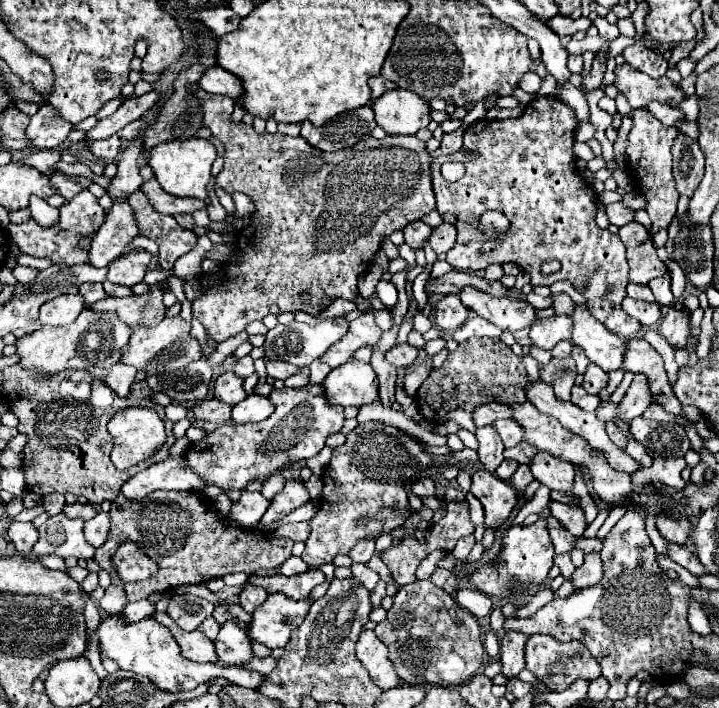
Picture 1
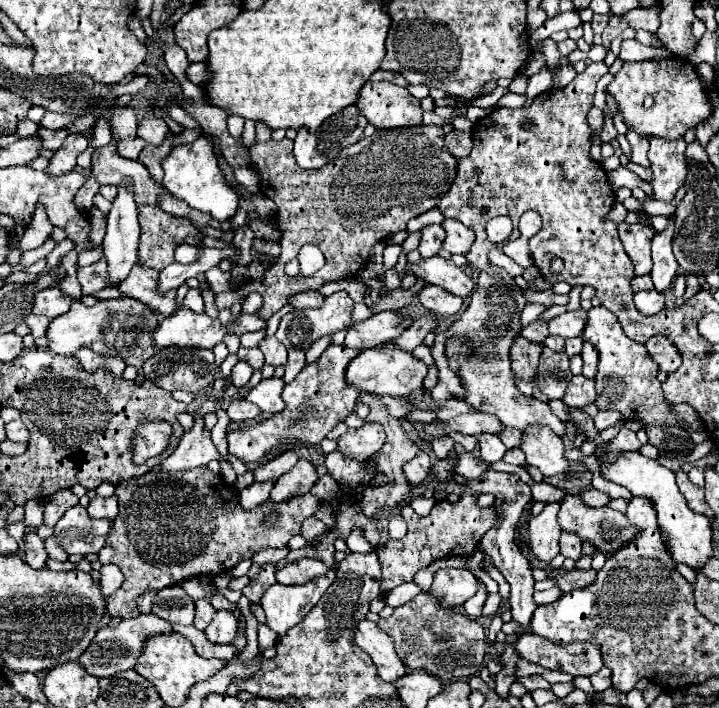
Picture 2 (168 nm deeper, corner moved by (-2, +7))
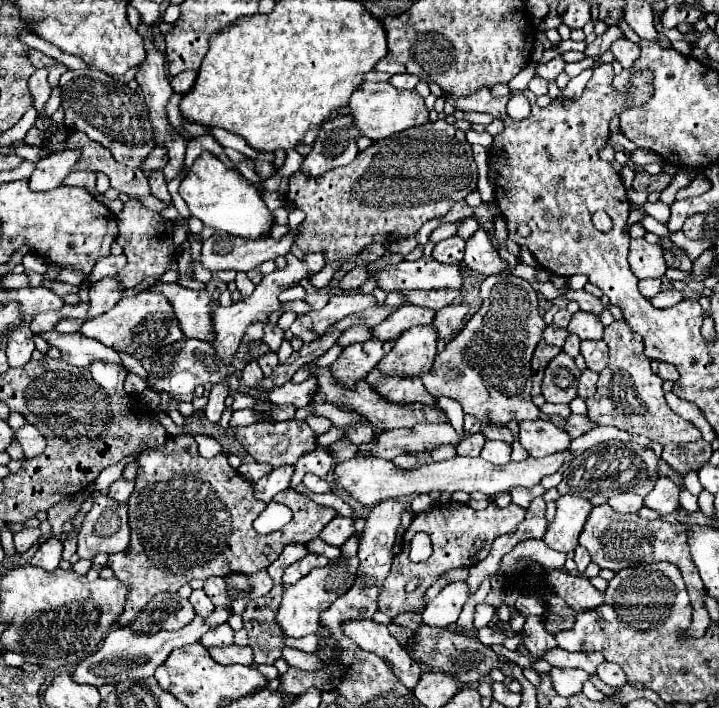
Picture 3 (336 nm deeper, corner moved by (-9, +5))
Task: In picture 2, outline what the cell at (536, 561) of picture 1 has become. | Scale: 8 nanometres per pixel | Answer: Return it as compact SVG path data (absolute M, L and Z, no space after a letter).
M547 504L539 516L531 516L527 524L527 546L529 552L543 562L551 562L559 554L561 528L557 522L557 512L561 504Z

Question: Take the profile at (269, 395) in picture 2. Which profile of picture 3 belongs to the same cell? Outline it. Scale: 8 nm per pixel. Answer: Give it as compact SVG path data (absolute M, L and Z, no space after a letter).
M310 378L300 384L288 380L282 386L272 386L270 390L266 390L266 398L272 404L290 404L294 408L302 408L310 404L310 396L316 392L316 388L318 388L316 378Z

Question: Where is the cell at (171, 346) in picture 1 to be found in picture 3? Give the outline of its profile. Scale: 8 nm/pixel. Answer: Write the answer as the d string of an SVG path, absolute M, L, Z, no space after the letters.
M290 252L290 254L286 254L285 257L286 260L288 260L286 268L282 268L282 270L276 268L274 272L266 274L266 276L262 278L262 282L256 286L256 290L252 292L252 296L248 296L248 298L244 298L244 300L238 300L238 302L232 304L230 308L222 308L222 306L220 306L220 308L216 308L216 312L212 314L214 340L210 342L210 346L214 346L216 354L218 354L226 364L228 364L230 358L236 354L238 344L240 344L240 340L242 340L242 336L246 334L246 328L248 328L250 324L254 324L254 322L268 322L268 316L270 316L272 312L276 312L276 310L278 310L278 312L288 312L288 310L292 310L298 315L311 310L311 307L302 300L282 303L278 300L278 294L280 294L282 290L286 290L286 288L298 284L302 278L310 278L312 274L320 272L320 270L324 268L324 256L322 256L322 254L308 254L306 260L298 260L298 258Z

